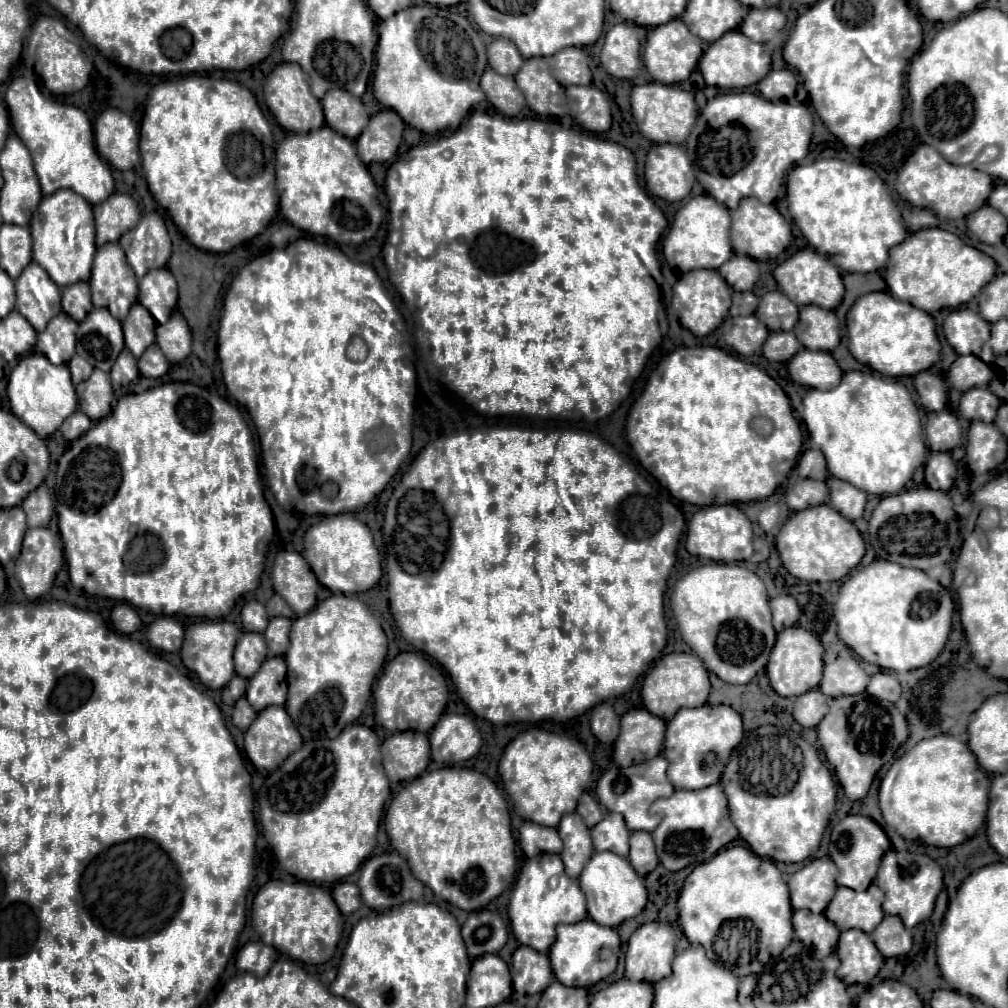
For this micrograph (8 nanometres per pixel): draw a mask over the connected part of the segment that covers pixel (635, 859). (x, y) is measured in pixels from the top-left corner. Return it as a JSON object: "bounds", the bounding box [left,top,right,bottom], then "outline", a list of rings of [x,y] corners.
{"bounds":[628,831,658,877],"outline":[[[636,831],[630,835],[628,859],[640,877],[646,877],[658,865],[658,857],[656,857],[656,849],[654,849],[650,833]]]}

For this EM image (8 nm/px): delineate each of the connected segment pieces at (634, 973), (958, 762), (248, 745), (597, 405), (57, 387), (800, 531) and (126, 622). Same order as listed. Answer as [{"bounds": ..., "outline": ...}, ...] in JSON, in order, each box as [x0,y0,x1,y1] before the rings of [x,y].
[{"bounds":[626,921,676,983],"outline":[[[652,921],[652,923],[640,925],[628,941],[626,977],[630,981],[648,981],[648,983],[658,983],[660,979],[668,977],[672,973],[670,965],[674,959],[674,945],[676,945],[676,935],[668,923]]]},{"bounds":[880,735,990,847],"outline":[[[936,735],[922,739],[916,747],[898,758],[880,783],[880,811],[885,822],[898,831],[906,841],[922,841],[932,847],[956,847],[970,839],[984,823],[988,809],[990,779],[976,763],[976,757],[966,743],[952,735]]]},{"bounds":[244,707,302,771],"outline":[[[266,707],[244,733],[244,749],[256,769],[274,771],[284,759],[302,747],[302,737],[284,707]]]},{"bounds":[382,111,668,437],"outline":[[[474,111],[448,137],[416,145],[393,164],[386,173],[384,185],[390,205],[390,219],[382,254],[390,280],[403,300],[400,313],[418,347],[414,352],[417,377],[420,378],[420,368],[440,369],[442,374],[439,380],[444,381],[444,385],[462,397],[470,407],[476,407],[478,413],[524,413],[546,417],[572,411],[588,421],[598,421],[594,424],[585,422],[583,427],[586,432],[599,437],[600,419],[608,417],[630,395],[634,381],[640,377],[646,365],[646,359],[662,342],[656,313],[662,306],[663,276],[656,244],[668,222],[664,213],[640,187],[632,151],[614,141],[598,139],[592,133],[578,132],[576,128],[566,128],[552,120],[516,119]]]},{"bounds":[6,353,78,439],"outline":[[[32,353],[18,361],[18,365],[10,373],[6,393],[12,413],[22,423],[32,427],[36,435],[40,435],[42,439],[50,437],[60,427],[60,423],[64,423],[64,419],[72,415],[78,407],[78,399],[68,375],[68,367],[52,365],[42,353]]]},{"bounds":[776,505,864,581],"outline":[[[816,505],[796,511],[776,537],[776,549],[784,567],[802,581],[838,581],[864,557],[864,539],[852,521],[844,519],[830,505]]]},{"bounds":[110,603,142,635],"outline":[[[128,603],[116,605],[116,607],[112,609],[112,613],[110,613],[110,619],[112,619],[114,627],[116,627],[120,633],[124,633],[124,635],[130,635],[130,633],[138,631],[140,625],[142,625],[138,613],[136,613],[134,607],[128,605]]]}]

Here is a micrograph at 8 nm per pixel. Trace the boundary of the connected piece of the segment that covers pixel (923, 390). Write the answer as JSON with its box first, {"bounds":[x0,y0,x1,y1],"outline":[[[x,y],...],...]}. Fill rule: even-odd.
{"bounds":[914,371,948,411],"outline":[[[922,371],[922,373],[914,375],[914,387],[920,397],[920,405],[926,411],[942,411],[946,407],[948,389],[946,389],[946,383],[942,377],[938,377],[930,371]]]}

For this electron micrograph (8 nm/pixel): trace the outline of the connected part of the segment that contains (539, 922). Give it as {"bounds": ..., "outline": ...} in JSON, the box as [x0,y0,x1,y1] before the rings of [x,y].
{"bounds":[508,853,586,953],"outline":[[[544,853],[528,859],[522,865],[510,893],[508,915],[512,931],[520,945],[528,945],[540,953],[548,953],[552,943],[556,941],[558,923],[578,923],[580,919],[586,919],[586,899],[580,891],[578,879],[568,879],[568,875],[564,875],[560,855]]]}

